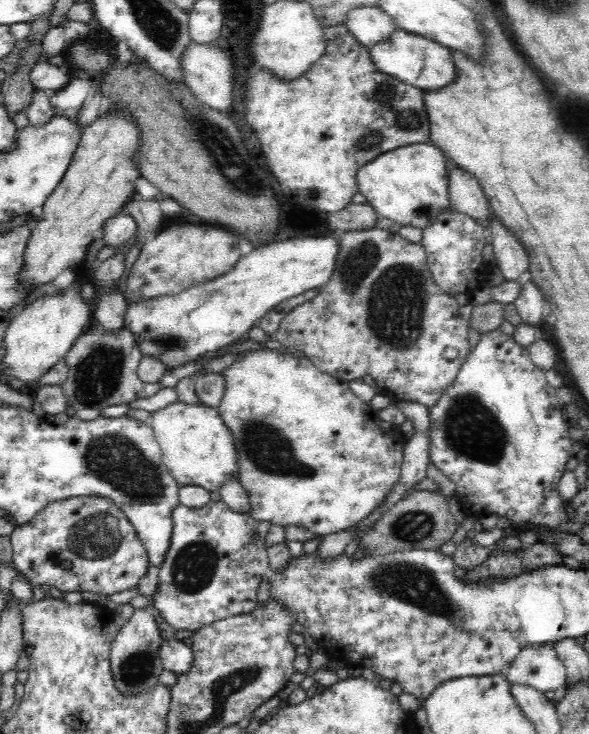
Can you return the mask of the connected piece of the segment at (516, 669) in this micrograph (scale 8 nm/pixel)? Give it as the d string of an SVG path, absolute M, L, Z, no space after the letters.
M549 645L527 646L520 650L520 654L502 674L510 685L532 686L543 693L555 691L566 684L565 666Z

